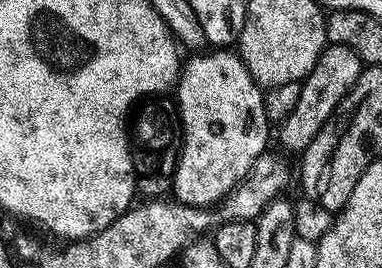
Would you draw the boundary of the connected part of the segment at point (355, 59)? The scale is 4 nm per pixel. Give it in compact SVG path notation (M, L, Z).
M326 44L325 49L319 55L315 67L309 72L308 77L301 82L301 94L299 103L295 103L295 111L287 115L285 121L280 122L275 137L281 140L281 145L289 153L300 155L311 144L323 126L333 118L333 112L341 106L341 100L352 90L353 84L359 79L363 68L363 62L351 47Z

